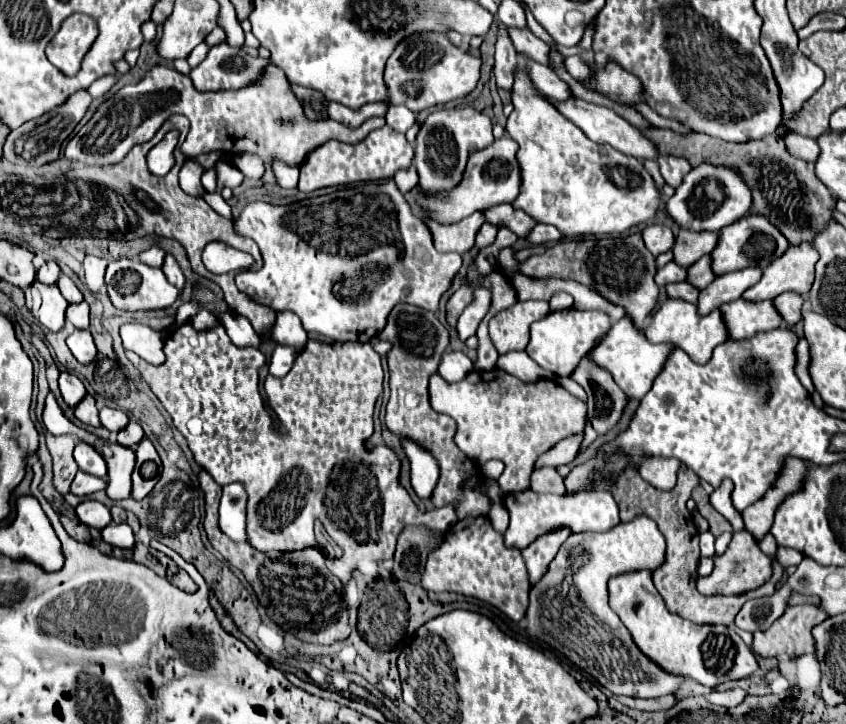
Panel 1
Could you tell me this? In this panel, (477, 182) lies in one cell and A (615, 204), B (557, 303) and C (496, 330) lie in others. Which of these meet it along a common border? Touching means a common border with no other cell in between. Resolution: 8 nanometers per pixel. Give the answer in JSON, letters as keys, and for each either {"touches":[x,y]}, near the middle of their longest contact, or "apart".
{"A":{"touches":[517,163]},"B":"apart","C":"apart"}

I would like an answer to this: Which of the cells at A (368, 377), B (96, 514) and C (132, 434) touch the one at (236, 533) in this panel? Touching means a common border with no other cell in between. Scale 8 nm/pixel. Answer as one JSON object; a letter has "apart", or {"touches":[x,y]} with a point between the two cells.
{"A":{"touches":[245,504]},"B":"apart","C":"apart"}

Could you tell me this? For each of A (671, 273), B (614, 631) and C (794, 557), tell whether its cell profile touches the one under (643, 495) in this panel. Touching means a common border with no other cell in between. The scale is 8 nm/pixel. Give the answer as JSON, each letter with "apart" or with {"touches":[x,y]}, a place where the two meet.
{"A":"apart","B":{"touches":[658,530]},"C":{"touches":[778,564]}}

